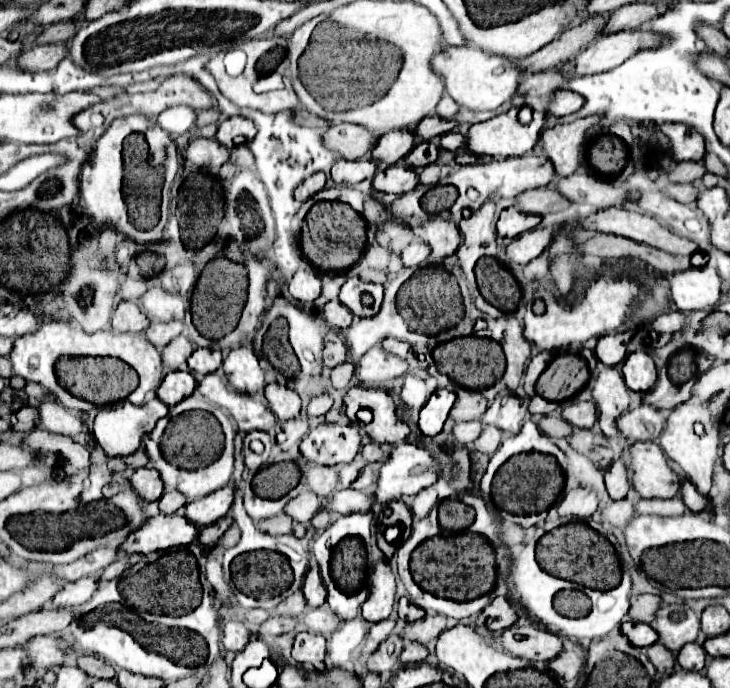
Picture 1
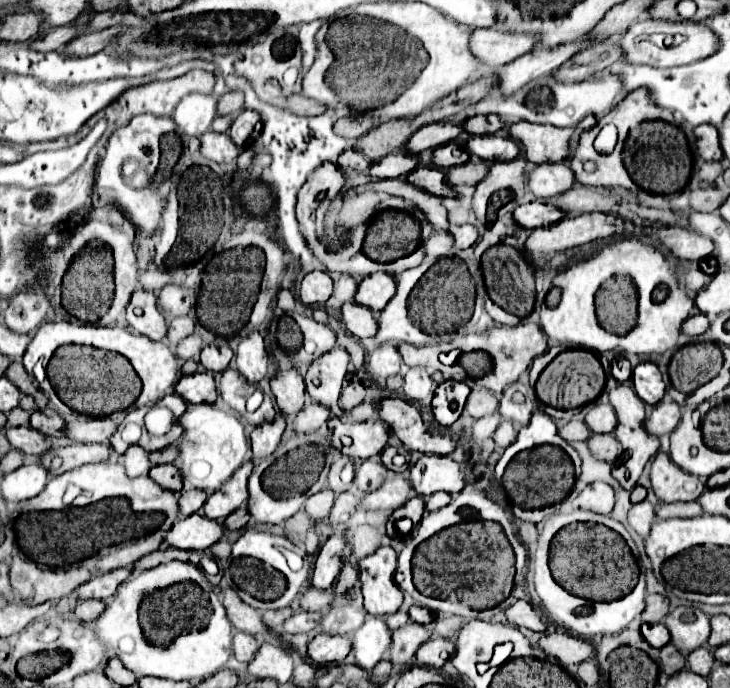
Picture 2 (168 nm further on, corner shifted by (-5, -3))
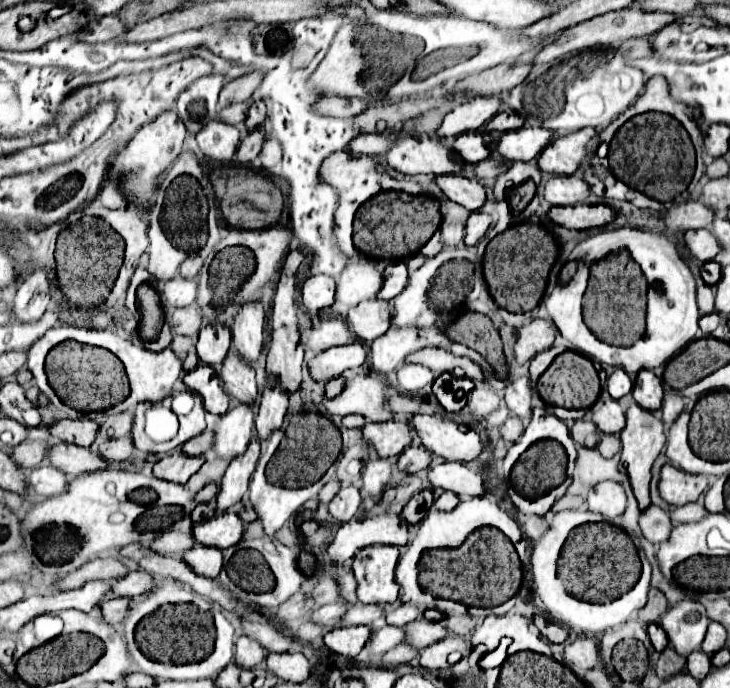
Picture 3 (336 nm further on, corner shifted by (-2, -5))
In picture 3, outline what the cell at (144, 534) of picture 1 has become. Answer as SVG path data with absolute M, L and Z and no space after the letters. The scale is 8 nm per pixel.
M234 512L218 514L204 524L198 524L192 528L194 540L202 546L214 546L214 548L228 548L240 540L244 532L244 526L240 518Z

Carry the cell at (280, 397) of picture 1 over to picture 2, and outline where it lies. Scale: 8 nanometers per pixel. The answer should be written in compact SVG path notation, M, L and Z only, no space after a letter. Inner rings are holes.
M295 368L279 370L279 372L281 372L281 380L277 382L277 378L273 376L271 392L275 394L277 406L283 414L297 414L303 408L303 398L305 398L303 378ZM287 402L289 402L289 406L287 406Z

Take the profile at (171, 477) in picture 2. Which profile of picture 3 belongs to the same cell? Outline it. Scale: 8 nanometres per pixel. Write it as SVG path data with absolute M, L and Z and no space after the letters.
M180 450L170 452L168 456L160 458L152 472L156 478L160 480L168 480L168 482L176 482L176 484L186 484L190 480L190 476L202 466L202 458L196 456L186 456Z

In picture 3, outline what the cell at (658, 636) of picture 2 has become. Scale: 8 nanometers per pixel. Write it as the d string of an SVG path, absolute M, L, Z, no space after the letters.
M648 624L648 636L652 640L652 646L656 652L662 652L668 644L668 638L664 634L664 630L658 626L658 624Z

